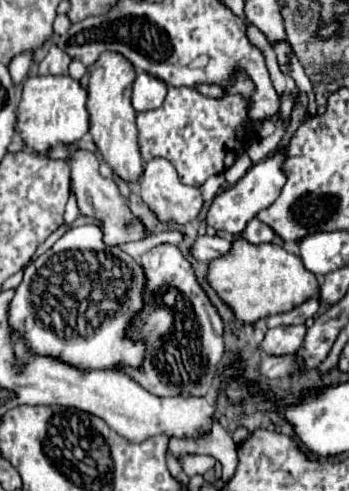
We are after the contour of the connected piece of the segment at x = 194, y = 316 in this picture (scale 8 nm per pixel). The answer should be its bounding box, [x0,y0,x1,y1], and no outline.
[119,246,225,398]

